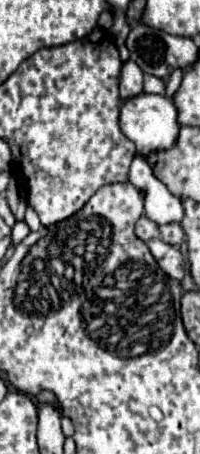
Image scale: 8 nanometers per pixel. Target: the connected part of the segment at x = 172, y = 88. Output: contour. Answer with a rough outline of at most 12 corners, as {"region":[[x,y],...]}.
{"region":[[174,70],[166,80],[166,96],[172,98],[180,86],[182,70]]}

